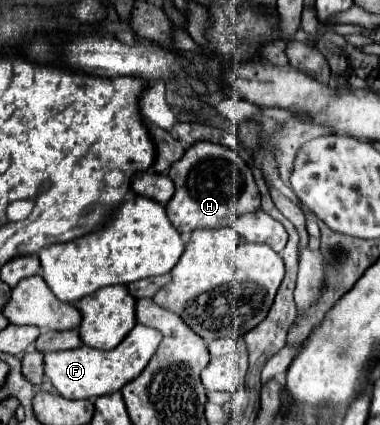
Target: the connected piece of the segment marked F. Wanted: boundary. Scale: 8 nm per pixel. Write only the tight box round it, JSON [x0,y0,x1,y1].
[45,323,163,399]

